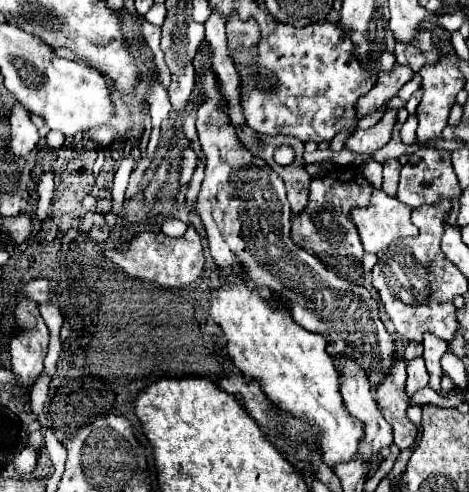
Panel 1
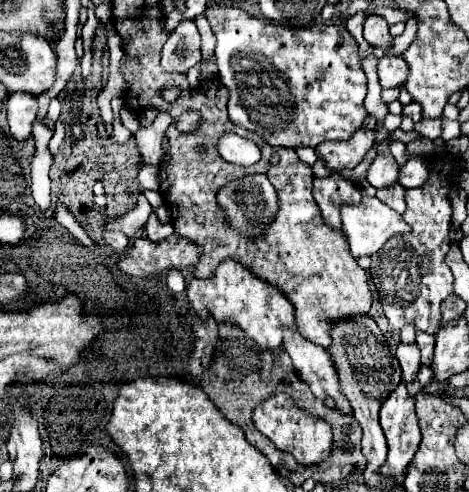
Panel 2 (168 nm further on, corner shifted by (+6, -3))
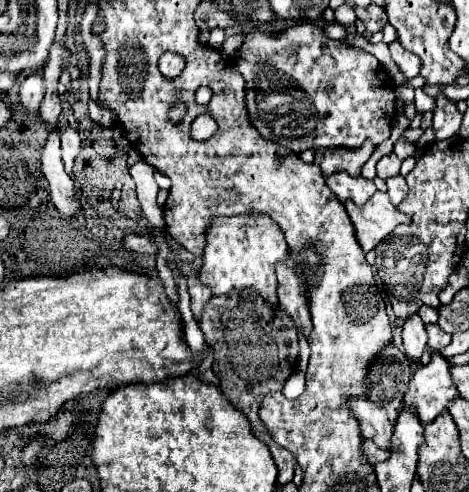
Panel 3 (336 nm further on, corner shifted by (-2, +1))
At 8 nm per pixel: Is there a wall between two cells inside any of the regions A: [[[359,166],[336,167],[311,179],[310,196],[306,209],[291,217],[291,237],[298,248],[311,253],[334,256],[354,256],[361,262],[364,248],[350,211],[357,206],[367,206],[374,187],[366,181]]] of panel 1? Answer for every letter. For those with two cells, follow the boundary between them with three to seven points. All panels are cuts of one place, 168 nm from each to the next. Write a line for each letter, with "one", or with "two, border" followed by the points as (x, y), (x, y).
A: one

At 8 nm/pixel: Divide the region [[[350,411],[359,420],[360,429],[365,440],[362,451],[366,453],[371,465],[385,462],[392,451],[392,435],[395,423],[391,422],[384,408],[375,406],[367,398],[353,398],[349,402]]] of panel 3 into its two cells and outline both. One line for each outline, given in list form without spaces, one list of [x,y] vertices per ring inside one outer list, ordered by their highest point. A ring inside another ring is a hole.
[[[353,398],[349,408],[359,420],[363,438],[372,440],[381,450],[392,451],[391,439],[395,423],[391,422],[386,410],[375,406],[367,398]]]
[[[365,439],[362,442],[362,451],[366,453],[368,463],[371,465],[379,464],[379,462],[385,462],[390,458],[391,451],[384,451],[378,448],[372,440]]]

